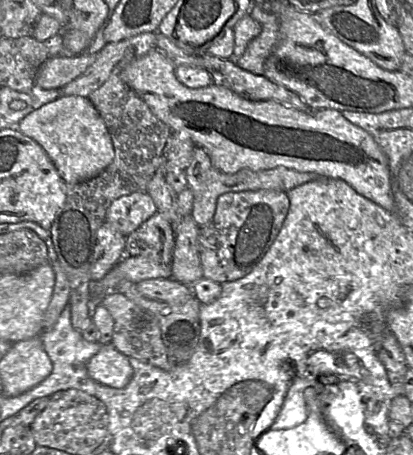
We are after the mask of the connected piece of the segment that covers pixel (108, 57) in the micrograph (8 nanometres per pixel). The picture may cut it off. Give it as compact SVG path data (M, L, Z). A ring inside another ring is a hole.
M128 40L106 44L97 54L95 61L78 77L62 87L61 95L88 97L110 76L112 70L124 56Z

